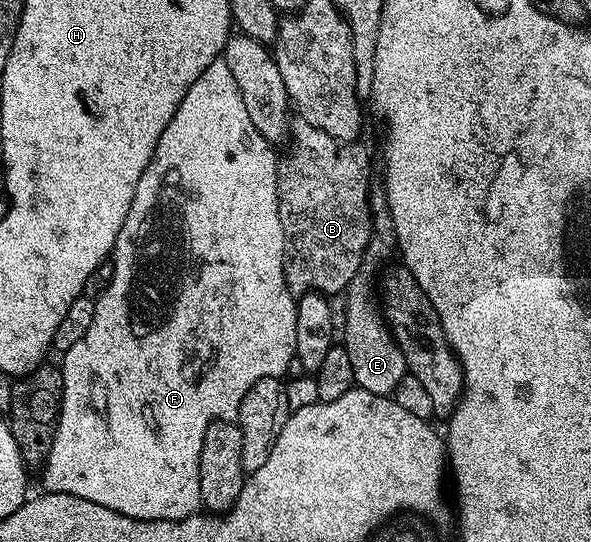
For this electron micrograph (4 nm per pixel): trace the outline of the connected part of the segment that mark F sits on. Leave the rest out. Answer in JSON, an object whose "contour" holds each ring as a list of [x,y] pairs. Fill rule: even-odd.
{"contour":[[[218,58],[203,70],[195,82],[183,94],[171,122],[167,122],[167,130],[159,138],[159,146],[155,146],[155,154],[147,166],[147,170],[140,173],[139,182],[135,186],[135,198],[131,198],[131,210],[127,210],[127,218],[119,230],[119,238],[115,242],[111,253],[111,275],[108,277],[108,284],[100,297],[95,300],[95,318],[91,318],[91,327],[87,329],[87,334],[75,342],[60,357],[59,367],[63,374],[63,386],[61,387],[61,414],[57,417],[57,429],[53,445],[49,451],[49,457],[45,459],[43,473],[45,472],[44,491],[62,492],[63,494],[75,494],[79,498],[87,498],[87,502],[99,502],[99,506],[107,506],[107,510],[115,510],[127,518],[136,520],[182,520],[188,516],[194,515],[202,507],[201,491],[199,490],[199,458],[203,454],[203,438],[207,434],[207,426],[215,420],[236,421],[237,412],[241,409],[243,398],[255,382],[266,380],[272,376],[278,378],[284,377],[284,372],[288,370],[289,363],[292,365],[295,360],[295,318],[297,317],[297,300],[294,293],[289,291],[285,281],[285,262],[287,259],[287,241],[283,222],[279,214],[279,194],[277,193],[277,165],[279,163],[278,153],[273,153],[269,141],[255,130],[255,122],[247,115],[247,105],[243,103],[243,94],[239,94],[239,86],[235,83],[235,77],[231,75],[231,70],[227,70],[227,62],[223,58]]]}

